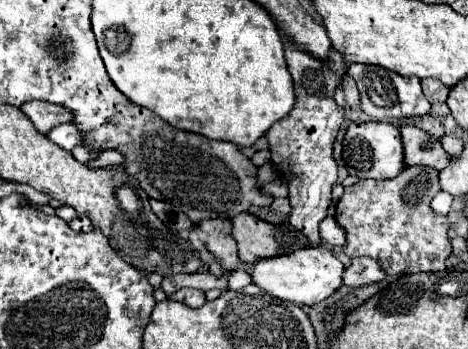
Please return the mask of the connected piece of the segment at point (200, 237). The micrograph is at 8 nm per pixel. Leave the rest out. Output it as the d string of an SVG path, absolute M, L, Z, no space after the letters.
M214 218L196 224L190 230L192 248L200 254L204 264L218 262L224 270L234 270L240 266L236 242L230 236L230 220Z

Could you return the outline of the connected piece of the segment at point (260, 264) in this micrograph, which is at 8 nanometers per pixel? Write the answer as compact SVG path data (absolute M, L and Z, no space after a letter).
M310 246L296 250L292 254L258 260L252 272L254 284L270 292L274 298L288 300L298 306L312 306L326 300L342 286L342 278L344 278L344 264L332 254L332 250L324 246Z

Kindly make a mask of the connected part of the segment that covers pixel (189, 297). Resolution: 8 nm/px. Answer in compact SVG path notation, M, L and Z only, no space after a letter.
M182 288L182 290L174 292L174 294L170 294L168 298L176 300L176 302L184 302L190 308L200 308L206 302L204 292L202 290L194 290L194 288Z

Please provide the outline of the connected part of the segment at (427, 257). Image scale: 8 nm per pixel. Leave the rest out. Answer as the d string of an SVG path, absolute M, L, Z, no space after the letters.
M404 168L396 178L390 180L360 180L358 184L344 190L336 204L336 222L346 230L346 246L342 248L350 258L370 256L380 262L382 270L390 276L402 276L412 272L438 272L446 270L446 258L452 252L448 240L448 216L440 216L430 208L430 200L440 190L438 172L432 168Z

